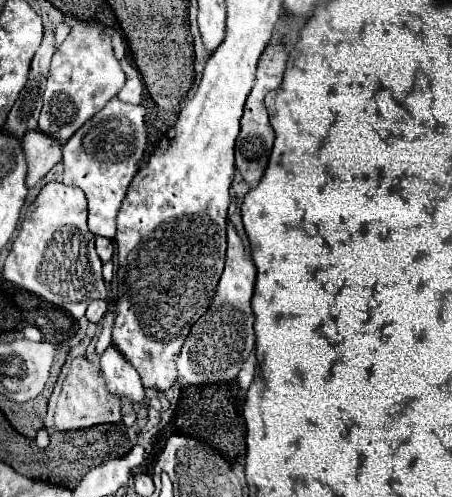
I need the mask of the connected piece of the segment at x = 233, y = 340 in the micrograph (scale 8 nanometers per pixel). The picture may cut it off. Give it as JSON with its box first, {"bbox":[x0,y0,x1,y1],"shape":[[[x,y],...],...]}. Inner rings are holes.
{"bbox":[176,225,256,385],"shape":[[[228,225],[228,251],[226,251],[226,265],[224,273],[218,281],[216,295],[204,313],[200,317],[176,359],[178,375],[190,383],[190,385],[206,385],[216,381],[232,381],[242,363],[248,359],[248,355],[254,351],[254,313],[250,309],[250,299],[254,293],[254,279],[256,279],[256,267],[250,257],[246,257],[244,245],[240,235],[232,225]]]}

